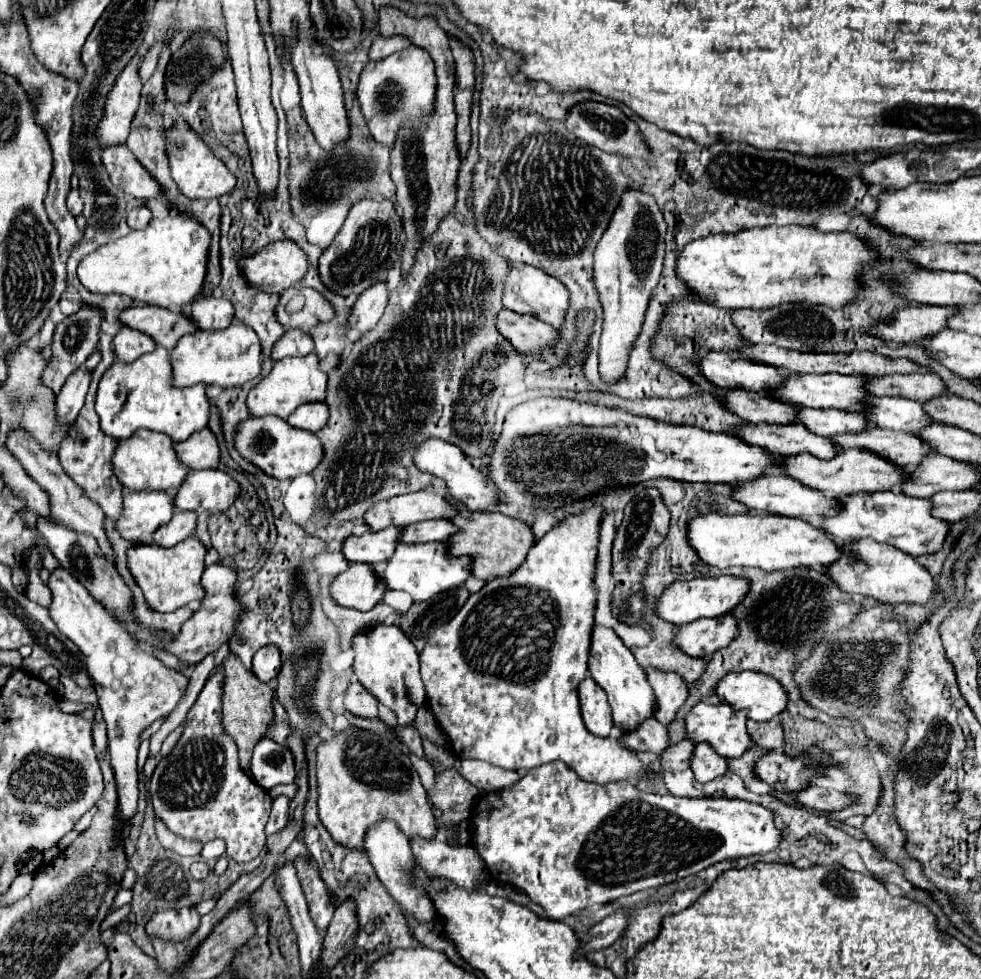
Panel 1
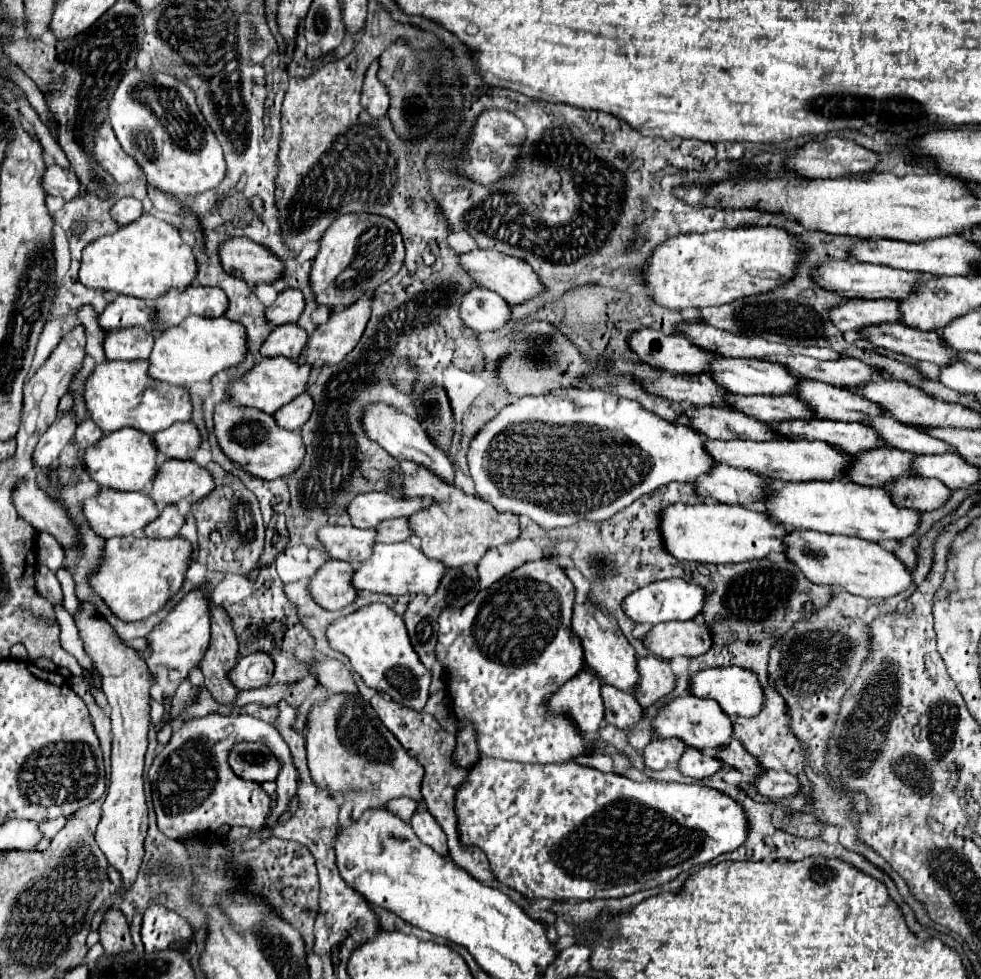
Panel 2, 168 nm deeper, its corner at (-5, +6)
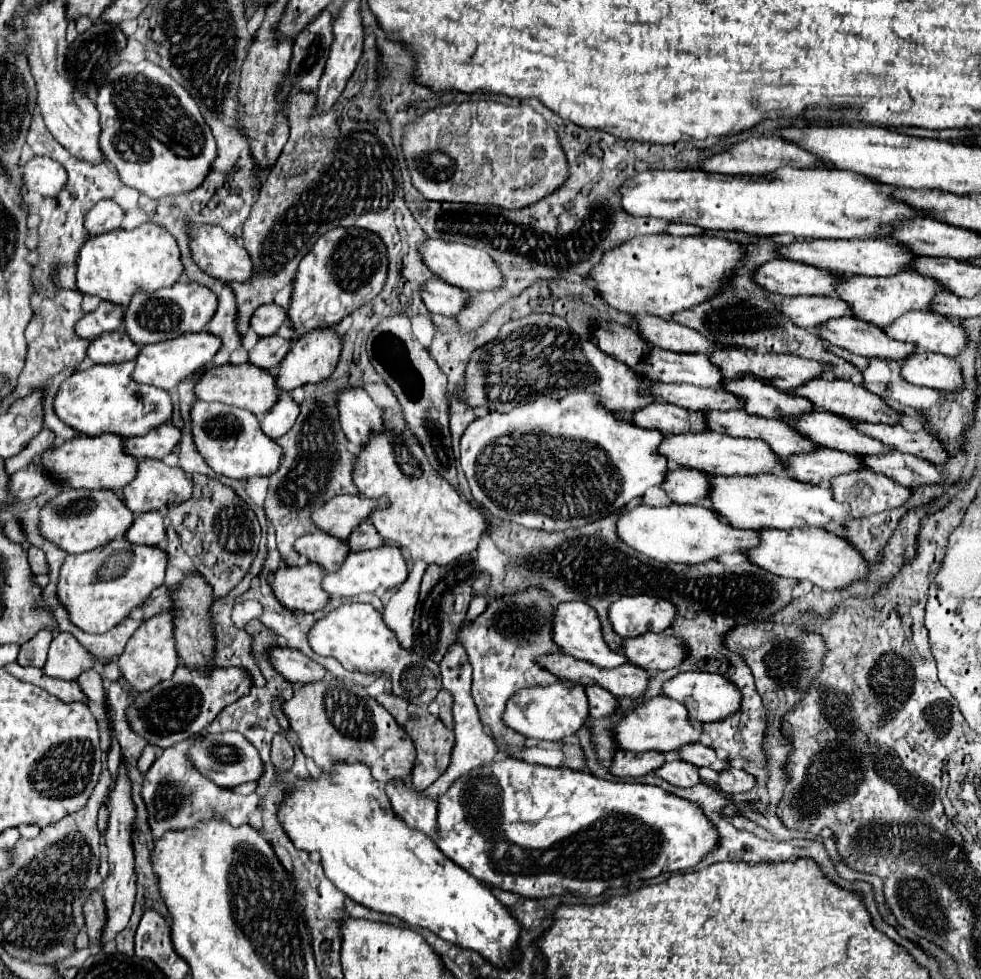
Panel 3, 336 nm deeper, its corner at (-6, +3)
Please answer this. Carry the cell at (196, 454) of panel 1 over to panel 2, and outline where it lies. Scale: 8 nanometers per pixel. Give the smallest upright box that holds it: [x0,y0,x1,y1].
[154,422,202,460]

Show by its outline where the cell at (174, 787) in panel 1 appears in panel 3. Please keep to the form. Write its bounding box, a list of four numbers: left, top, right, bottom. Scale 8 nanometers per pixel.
[141,737,257,839]

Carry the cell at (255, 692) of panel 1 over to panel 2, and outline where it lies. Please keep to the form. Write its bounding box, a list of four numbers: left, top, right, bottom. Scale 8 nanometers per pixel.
[200,604,240,706]

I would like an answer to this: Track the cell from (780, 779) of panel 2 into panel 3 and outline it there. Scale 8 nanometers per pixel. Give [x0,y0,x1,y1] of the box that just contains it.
[717,767,755,795]

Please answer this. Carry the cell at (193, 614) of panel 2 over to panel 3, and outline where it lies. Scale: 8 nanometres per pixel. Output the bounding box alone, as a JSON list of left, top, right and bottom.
[101,611,177,691]

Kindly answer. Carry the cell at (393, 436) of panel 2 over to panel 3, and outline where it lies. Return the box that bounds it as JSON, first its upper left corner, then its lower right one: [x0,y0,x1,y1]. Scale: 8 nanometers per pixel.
[337,387,383,447]

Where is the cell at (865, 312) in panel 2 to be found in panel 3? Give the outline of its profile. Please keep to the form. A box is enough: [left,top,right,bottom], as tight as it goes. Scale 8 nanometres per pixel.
[769,297,849,333]

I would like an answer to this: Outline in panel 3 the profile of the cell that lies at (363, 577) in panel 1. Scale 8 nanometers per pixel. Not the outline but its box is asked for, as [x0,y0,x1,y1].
[269,565,327,613]

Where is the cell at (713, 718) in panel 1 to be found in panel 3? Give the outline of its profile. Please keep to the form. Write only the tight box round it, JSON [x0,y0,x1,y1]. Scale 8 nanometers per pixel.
[613,695,701,755]

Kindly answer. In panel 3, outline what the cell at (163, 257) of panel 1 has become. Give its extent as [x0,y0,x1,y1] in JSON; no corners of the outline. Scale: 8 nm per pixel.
[75,223,183,307]

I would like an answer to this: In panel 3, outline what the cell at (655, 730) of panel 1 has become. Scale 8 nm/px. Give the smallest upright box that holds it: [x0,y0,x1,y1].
[585,685,617,719]

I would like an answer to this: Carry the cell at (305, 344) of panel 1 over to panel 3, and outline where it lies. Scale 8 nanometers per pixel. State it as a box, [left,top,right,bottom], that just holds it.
[249,335,289,369]

